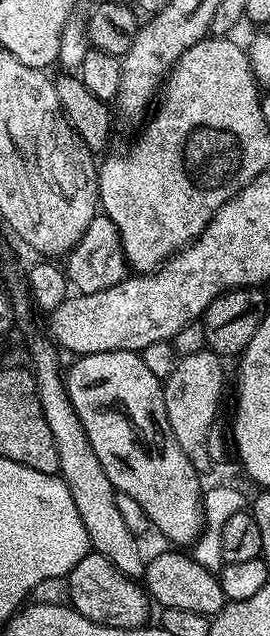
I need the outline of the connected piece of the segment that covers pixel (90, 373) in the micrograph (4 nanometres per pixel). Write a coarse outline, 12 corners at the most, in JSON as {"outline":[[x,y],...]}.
{"outline":[[86,353],[65,389],[118,493],[167,540],[203,481],[140,353]]}

